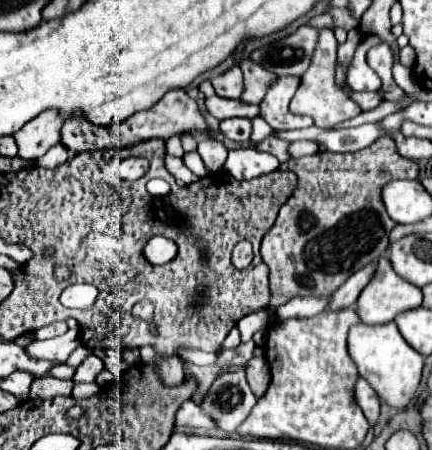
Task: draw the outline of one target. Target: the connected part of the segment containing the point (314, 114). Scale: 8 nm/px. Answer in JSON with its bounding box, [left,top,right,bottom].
[290,30,362,128]

